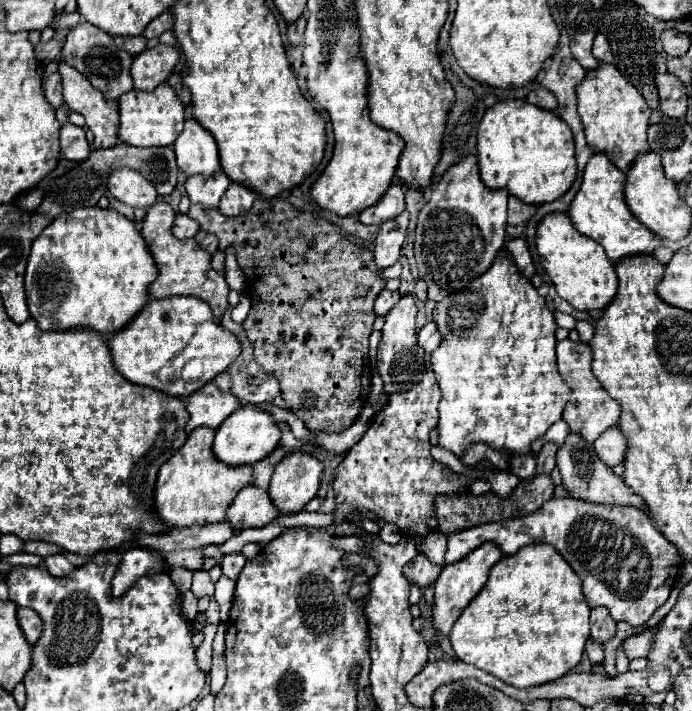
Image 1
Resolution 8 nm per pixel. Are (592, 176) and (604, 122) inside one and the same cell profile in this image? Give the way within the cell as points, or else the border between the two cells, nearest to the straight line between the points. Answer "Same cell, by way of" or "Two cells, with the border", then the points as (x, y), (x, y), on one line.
Two cells, with the border (595, 151), (603, 150), (607, 154), (607, 157), (610, 158), (611, 163), (614, 163), (621, 171), (625, 172)

